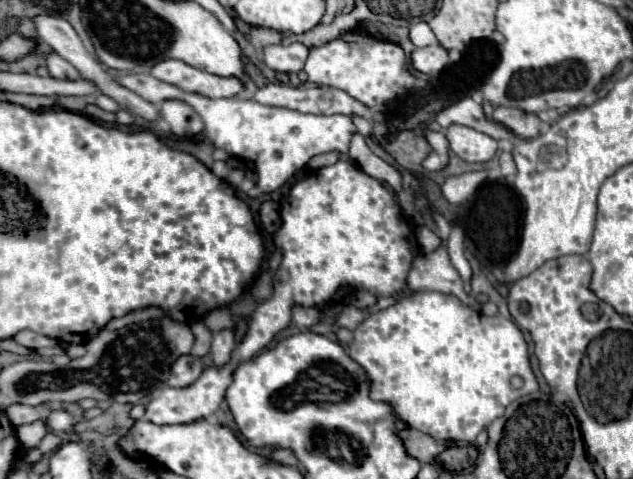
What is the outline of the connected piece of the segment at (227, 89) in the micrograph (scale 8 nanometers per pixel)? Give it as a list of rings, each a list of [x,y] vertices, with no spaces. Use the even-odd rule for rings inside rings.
[[[162,60],[150,70],[150,74],[162,82],[178,86],[184,92],[202,94],[206,98],[230,98],[240,94],[246,88],[244,80],[236,76],[222,78],[222,76],[192,68],[180,60]]]

